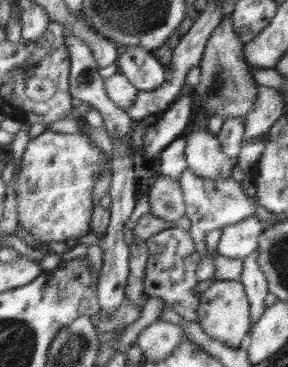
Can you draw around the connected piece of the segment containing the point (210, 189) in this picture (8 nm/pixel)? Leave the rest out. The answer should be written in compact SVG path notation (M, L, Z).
M184 168L184 172L180 174L177 183L180 185L186 210L185 215L192 222L189 235L195 243L195 250L201 257L208 255L205 247L206 234L214 230L222 230L224 227L235 225L246 217L253 217L255 205L251 198L248 198L243 189L236 183L232 176L228 178L218 178L212 180L196 175L190 168Z

